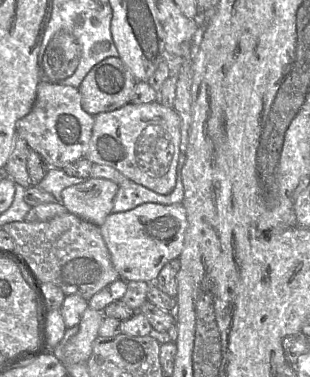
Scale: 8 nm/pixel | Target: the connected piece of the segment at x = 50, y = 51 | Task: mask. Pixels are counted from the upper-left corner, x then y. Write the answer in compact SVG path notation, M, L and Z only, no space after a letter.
M57 32L43 54L42 76L51 82L64 80L76 71L81 47L72 33Z

